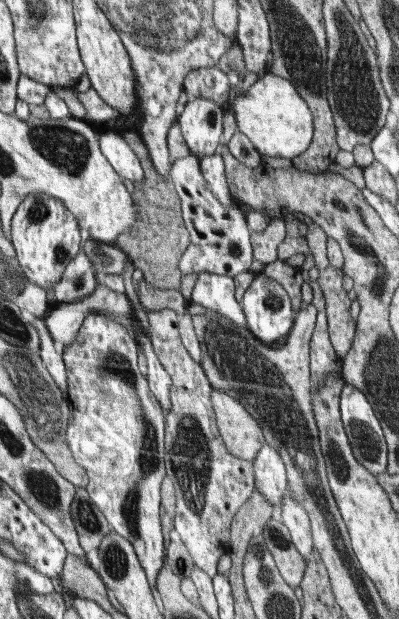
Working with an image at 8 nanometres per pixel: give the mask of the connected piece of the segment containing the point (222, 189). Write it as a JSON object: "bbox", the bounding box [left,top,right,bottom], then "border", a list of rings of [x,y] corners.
{"bbox":[199,153,237,208],"border":[[[219,153],[217,155],[208,155],[208,157],[201,158],[199,163],[209,189],[224,206],[230,208],[237,201],[230,194],[222,156]]]}

